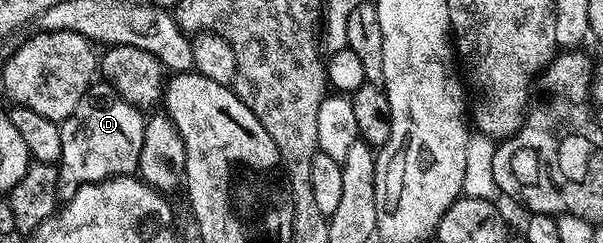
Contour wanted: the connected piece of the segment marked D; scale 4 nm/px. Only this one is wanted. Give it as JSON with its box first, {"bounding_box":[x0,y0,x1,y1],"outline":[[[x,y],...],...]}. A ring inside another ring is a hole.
{"bounding_box":[57,84,145,202],"outline":[[[92,84],[86,97],[59,126],[61,131],[61,159],[57,195],[60,202],[73,199],[82,185],[94,185],[108,177],[134,174],[141,159],[141,143],[145,117],[114,91],[103,93],[104,86]]]}

